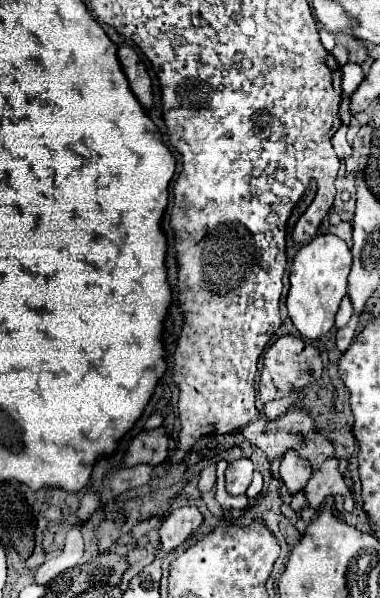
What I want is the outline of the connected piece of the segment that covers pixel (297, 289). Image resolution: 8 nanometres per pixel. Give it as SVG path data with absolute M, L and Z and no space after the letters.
M335 234L315 236L293 258L291 264L291 288L287 294L287 312L301 336L317 340L327 334L335 324L341 298L347 294L347 276L351 270L351 250Z

